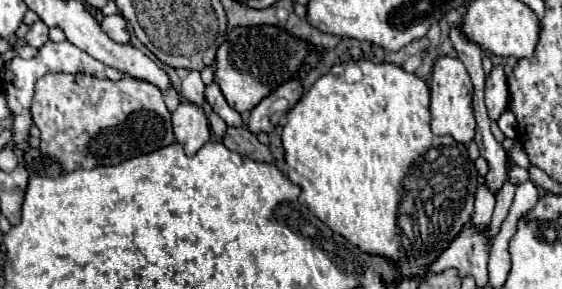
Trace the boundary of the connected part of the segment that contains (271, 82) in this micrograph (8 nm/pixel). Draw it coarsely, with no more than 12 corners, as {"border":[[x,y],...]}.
{"border":[[235,28],[217,50],[227,104],[253,110],[299,74],[307,42]]}

